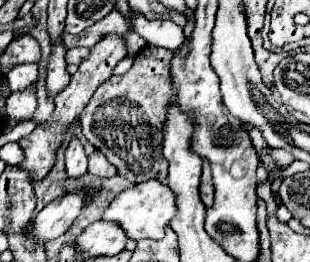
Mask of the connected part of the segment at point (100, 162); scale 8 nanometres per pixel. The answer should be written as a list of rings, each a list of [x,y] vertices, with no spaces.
[[[94,151],[90,157],[88,157],[88,173],[94,175],[94,177],[102,177],[102,179],[110,179],[116,175],[116,169],[114,165],[98,151]]]

